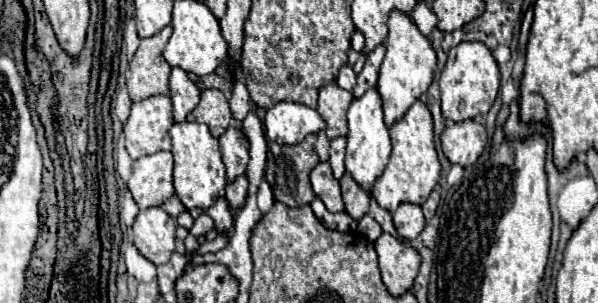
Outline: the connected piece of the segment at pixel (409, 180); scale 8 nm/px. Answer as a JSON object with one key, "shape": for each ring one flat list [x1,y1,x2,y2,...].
{"shape":[[416,100,408,108,404,118,390,128,390,138,392,138,390,162,384,174,376,180,372,196,388,212,394,212,396,206,404,202,422,206,440,180,440,162,434,150,434,134,432,134,432,114,426,108,426,104]]}

